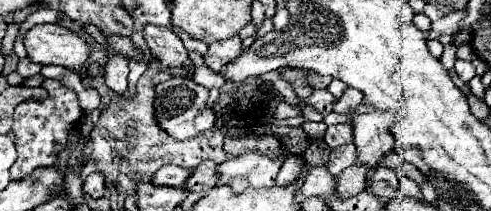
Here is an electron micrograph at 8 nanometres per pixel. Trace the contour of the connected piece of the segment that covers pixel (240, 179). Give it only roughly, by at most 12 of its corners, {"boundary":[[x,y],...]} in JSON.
{"boundary":[[246,150],[218,166],[220,182],[234,192],[274,186],[282,150],[270,158]]}

